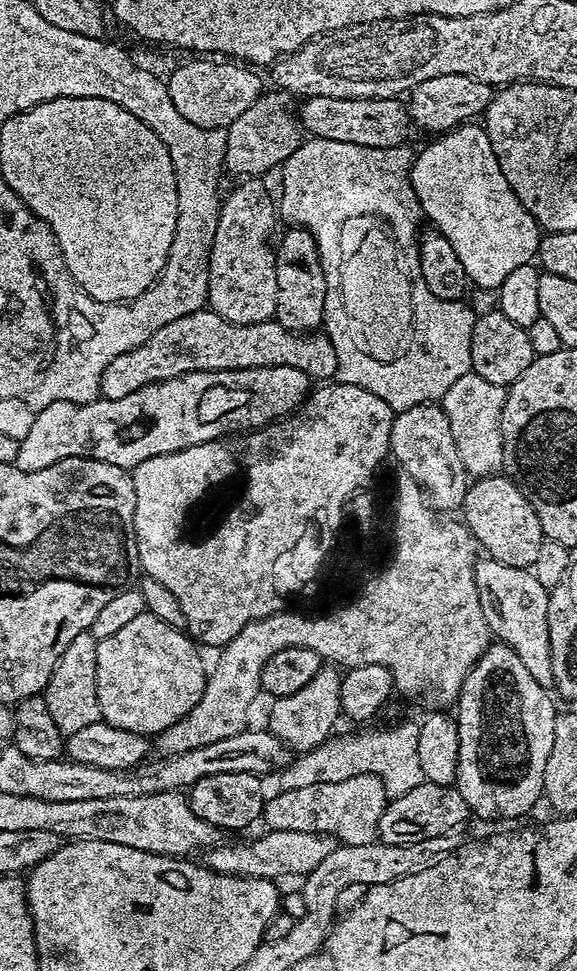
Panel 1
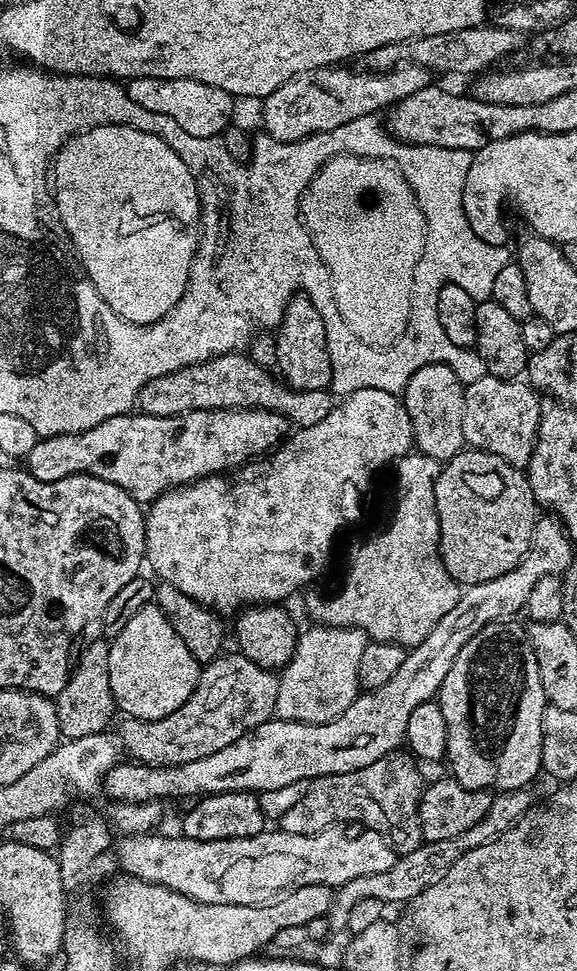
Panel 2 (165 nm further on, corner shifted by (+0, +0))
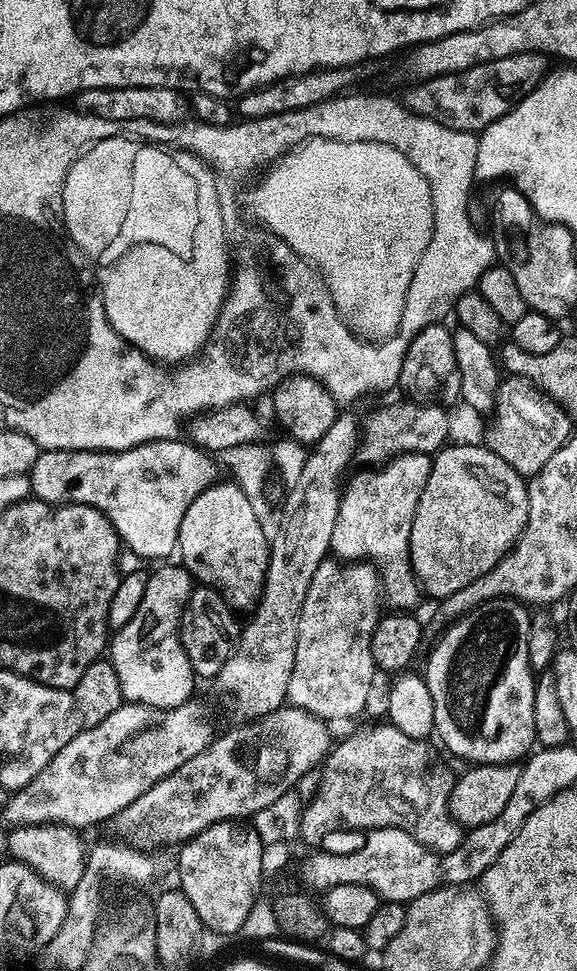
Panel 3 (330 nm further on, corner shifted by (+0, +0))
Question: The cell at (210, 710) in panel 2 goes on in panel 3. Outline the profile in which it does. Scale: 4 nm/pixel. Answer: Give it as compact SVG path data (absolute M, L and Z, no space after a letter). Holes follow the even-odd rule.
M344 410L339 413L334 422L334 426L330 426L330 430L326 430L326 434L322 434L322 438L314 445L311 445L306 464L302 468L301 477L296 484L291 485L287 489L288 497L284 500L284 517L280 520L280 533L277 536L273 535L270 540L270 551L268 554L268 574L264 579L264 594L260 598L259 604L256 606L252 615L252 621L249 624L245 623L240 629L240 640L236 643L234 654L230 658L230 662L226 662L226 666L222 666L218 683L224 692L232 692L232 704L236 707L236 712L245 721L257 719L259 717L270 714L274 710L285 707L288 698L288 687L290 686L290 674L294 670L294 654L298 650L298 622L302 614L302 602L306 602L306 590L310 586L310 582L314 578L314 570L318 570L318 566L329 555L328 548L333 547L332 535L334 534L334 526L338 522L338 510L340 509L340 497L342 495L342 485L345 483L346 475L344 471L348 468L348 463L351 462L352 456L357 455L358 445L362 439L362 420L361 417L356 417L354 413L348 412L352 410Z

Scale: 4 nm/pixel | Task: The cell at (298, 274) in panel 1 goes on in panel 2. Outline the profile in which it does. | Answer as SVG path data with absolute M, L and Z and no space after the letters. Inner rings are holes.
M303 294L293 296L286 306L280 327L274 336L276 343L276 363L283 383L296 391L325 390L332 383L332 363L330 350L326 346L326 326L322 314L314 310L314 302Z

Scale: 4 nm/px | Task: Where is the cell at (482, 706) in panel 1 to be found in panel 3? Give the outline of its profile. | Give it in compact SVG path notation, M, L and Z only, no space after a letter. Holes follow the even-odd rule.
M501 598L488 600L480 604L472 612L467 612L459 620L453 620L447 625L448 629L440 636L440 641L432 648L428 661L424 664L422 675L426 686L430 690L430 698L434 701L434 732L449 749L451 755L462 758L469 765L478 764L514 764L523 761L533 751L536 744L536 731L534 730L534 694L536 693L537 677L530 666L530 654L528 653L528 631L532 625L532 616L529 609L519 600Z

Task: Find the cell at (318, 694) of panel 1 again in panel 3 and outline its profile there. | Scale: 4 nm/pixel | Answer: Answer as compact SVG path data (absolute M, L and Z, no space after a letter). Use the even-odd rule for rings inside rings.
M325 558L314 570L314 578L306 590L306 602L302 602L302 614L298 622L298 650L294 654L294 670L290 674L287 703L314 714L319 720L348 720L356 716L368 704L372 692L372 679L378 676L374 658L370 654L370 638L374 626L382 615L382 589L376 569L367 562L343 564L340 560Z

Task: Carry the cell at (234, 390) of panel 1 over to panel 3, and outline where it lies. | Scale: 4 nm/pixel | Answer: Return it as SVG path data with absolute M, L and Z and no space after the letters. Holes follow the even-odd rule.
M184 438L155 440L121 452L94 450L44 450L34 462L30 473L32 496L51 504L85 504L94 506L108 515L108 520L120 536L120 543L144 560L160 560L177 551L176 538L182 526L182 514L202 494L204 488L217 483L217 461L205 449Z

